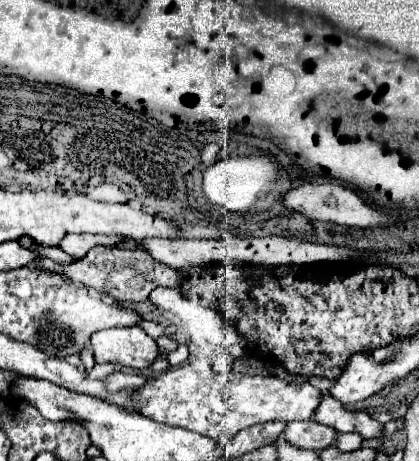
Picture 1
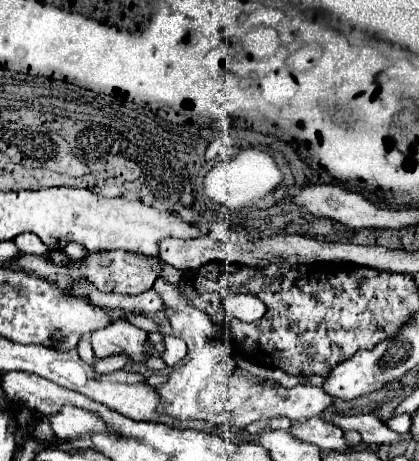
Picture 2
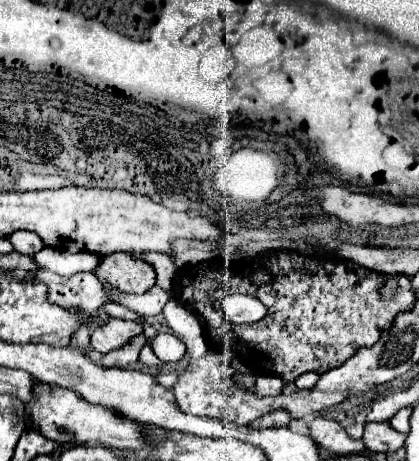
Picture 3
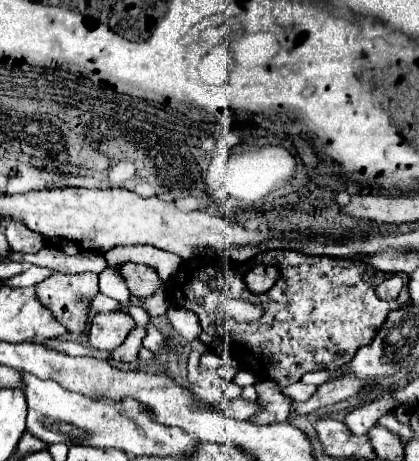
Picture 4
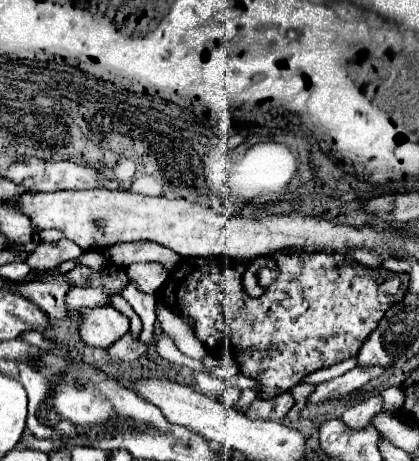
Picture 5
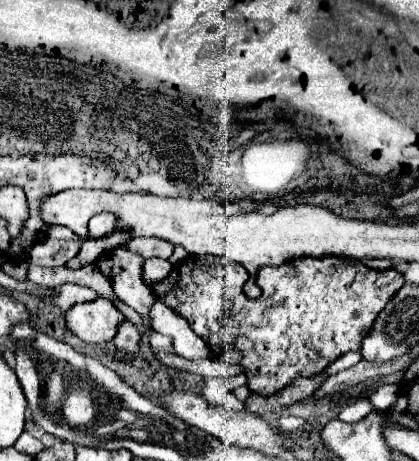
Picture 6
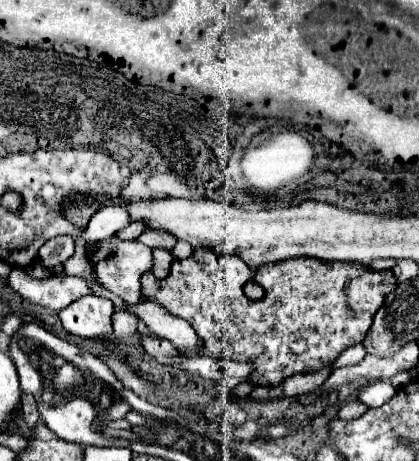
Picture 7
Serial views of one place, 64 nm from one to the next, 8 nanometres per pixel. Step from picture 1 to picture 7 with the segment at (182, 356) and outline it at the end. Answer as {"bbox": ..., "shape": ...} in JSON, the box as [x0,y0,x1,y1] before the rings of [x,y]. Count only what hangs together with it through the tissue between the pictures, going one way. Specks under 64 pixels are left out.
{"bbox":[84,234,152,304],"shape":[[[114,234],[110,240],[98,240],[98,242],[88,240],[84,244],[84,250],[92,252],[92,254],[88,254],[88,260],[94,266],[96,280],[106,290],[118,294],[128,304],[138,304],[140,302],[140,298],[142,298],[142,294],[140,294],[140,276],[146,270],[152,270],[152,250],[146,244],[142,244],[138,240],[122,240]]]}

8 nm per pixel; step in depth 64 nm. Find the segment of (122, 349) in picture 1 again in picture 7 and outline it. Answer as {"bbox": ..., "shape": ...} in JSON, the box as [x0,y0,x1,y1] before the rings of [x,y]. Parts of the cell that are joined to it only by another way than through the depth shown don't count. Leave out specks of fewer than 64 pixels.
{"bbox":[58,294,114,338],"shape":[[[86,294],[58,312],[64,330],[82,338],[104,338],[112,334],[110,316],[114,304],[108,298]]]}

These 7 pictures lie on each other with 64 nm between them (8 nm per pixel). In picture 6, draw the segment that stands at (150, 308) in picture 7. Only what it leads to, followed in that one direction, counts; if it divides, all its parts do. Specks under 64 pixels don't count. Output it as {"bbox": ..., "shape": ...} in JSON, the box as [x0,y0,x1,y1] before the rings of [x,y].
{"bbox":[148,300,210,358],"shape":[[[160,300],[150,306],[148,314],[152,330],[170,336],[176,354],[182,358],[206,358],[210,354],[206,342],[188,326],[188,322],[178,312],[164,306]]]}

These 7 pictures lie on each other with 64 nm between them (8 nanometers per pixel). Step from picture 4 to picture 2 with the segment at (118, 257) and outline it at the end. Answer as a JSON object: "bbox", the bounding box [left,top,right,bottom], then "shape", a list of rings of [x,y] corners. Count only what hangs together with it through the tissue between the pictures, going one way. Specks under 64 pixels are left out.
{"bbox":[154,278,186,310],"shape":[[[160,278],[160,280],[156,282],[154,290],[160,292],[166,308],[176,308],[176,310],[184,310],[184,308],[186,308],[186,302],[184,302],[182,294],[178,292],[178,288],[172,286],[172,284],[168,284],[164,278]]]}

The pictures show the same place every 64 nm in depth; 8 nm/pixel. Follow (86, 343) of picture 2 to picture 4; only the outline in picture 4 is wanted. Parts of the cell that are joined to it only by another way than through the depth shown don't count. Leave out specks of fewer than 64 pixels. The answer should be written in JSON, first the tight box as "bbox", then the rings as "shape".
{"bbox":[34,274,98,334],"shape":[[[52,274],[34,288],[40,304],[44,304],[56,320],[70,332],[80,334],[90,312],[84,300],[98,292],[98,274]]]}

